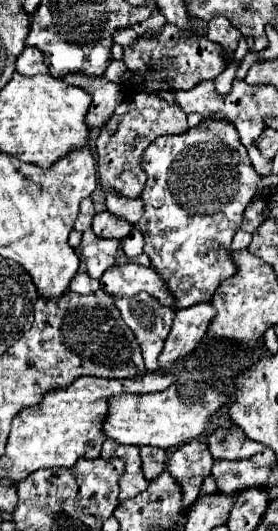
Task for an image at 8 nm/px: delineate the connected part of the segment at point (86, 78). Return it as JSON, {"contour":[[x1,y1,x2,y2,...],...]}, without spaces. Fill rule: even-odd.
{"contour":[[69,73,63,77,65,83,81,87,91,95,91,107,87,111,87,127,89,129,101,129,111,119,117,105,123,101,123,87,117,83,107,81,105,77,91,77,85,73]]}

